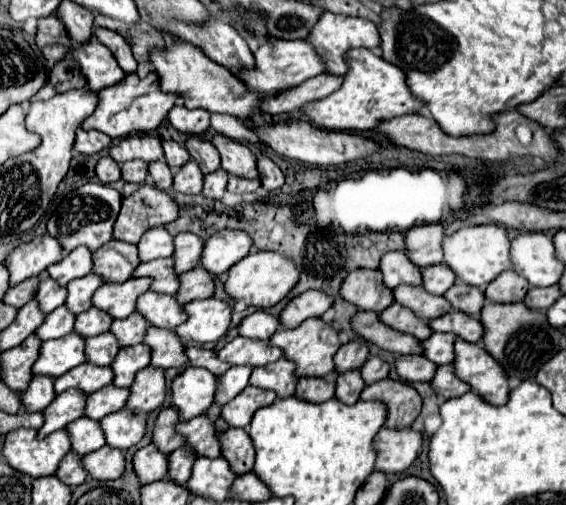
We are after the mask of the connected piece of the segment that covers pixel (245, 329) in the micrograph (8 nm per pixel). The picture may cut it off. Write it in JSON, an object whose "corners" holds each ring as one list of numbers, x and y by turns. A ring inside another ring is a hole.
{"corners":[[257,310,239,324,239,334,267,342,279,326,281,326,281,320,277,316,265,312,265,310]]}

